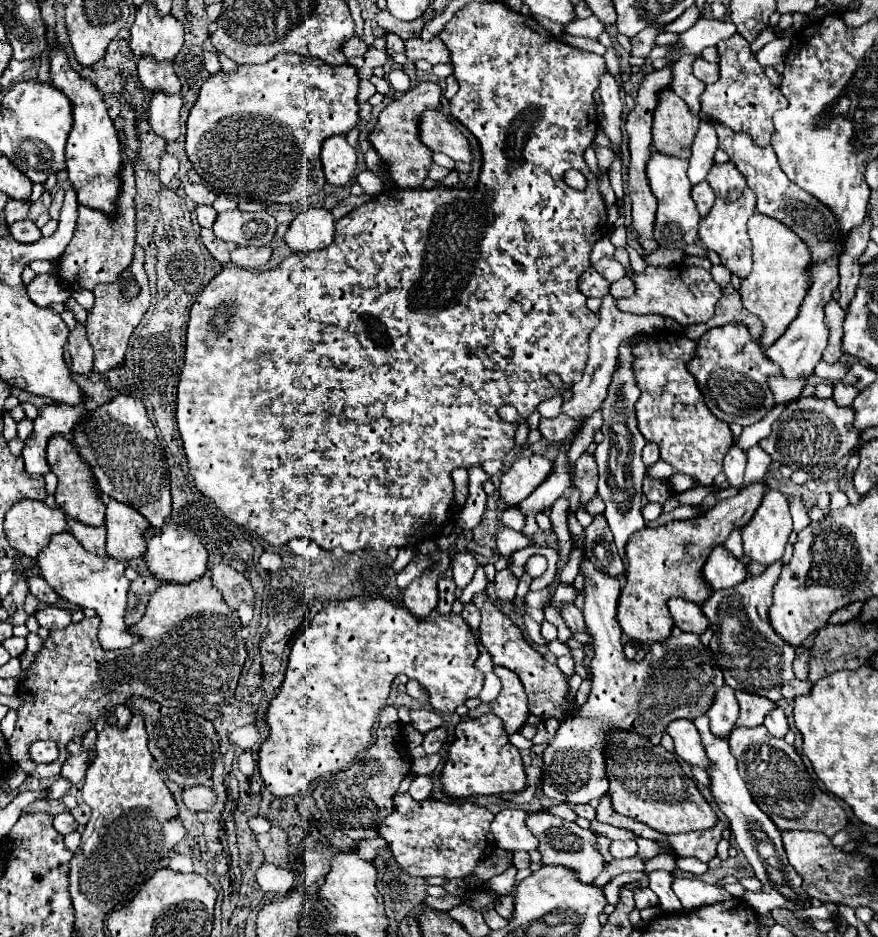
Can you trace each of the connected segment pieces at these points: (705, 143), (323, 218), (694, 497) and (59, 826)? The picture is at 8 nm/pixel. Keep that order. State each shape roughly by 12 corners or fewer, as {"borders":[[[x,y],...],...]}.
{"borders":[[[701,120],[691,145],[689,181],[705,181],[718,138]],[[313,207],[299,213],[285,243],[309,253],[335,237],[331,211]],[[713,485],[678,493],[667,499],[663,511],[670,512],[682,505],[700,505]],[[69,811],[55,815],[53,825],[61,835],[77,829]]]}

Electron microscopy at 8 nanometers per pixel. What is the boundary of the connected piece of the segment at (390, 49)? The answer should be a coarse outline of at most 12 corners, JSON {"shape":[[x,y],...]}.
{"shape":[[387,33],[387,53],[403,53],[401,37]]}

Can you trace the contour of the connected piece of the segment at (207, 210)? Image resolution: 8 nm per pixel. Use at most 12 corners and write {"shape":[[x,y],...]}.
{"shape":[[197,205],[195,215],[201,227],[213,227],[217,211],[211,205]]}

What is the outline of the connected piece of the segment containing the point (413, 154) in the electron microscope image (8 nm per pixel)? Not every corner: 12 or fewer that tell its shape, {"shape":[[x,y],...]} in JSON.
{"shape":[[419,83],[379,113],[369,135],[401,189],[421,187],[433,151],[419,139],[441,87]]}

